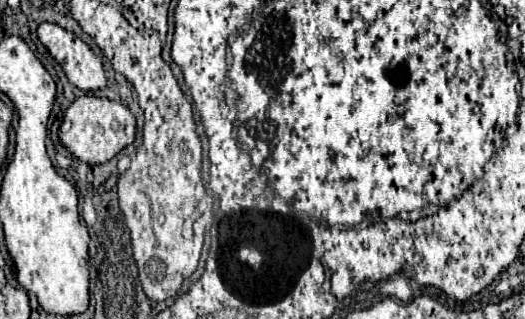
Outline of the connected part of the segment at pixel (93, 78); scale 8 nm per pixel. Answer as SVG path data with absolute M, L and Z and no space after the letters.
M41 23L37 37L47 47L51 57L63 67L69 83L77 89L97 91L107 85L103 63L79 37L67 33L55 23Z

